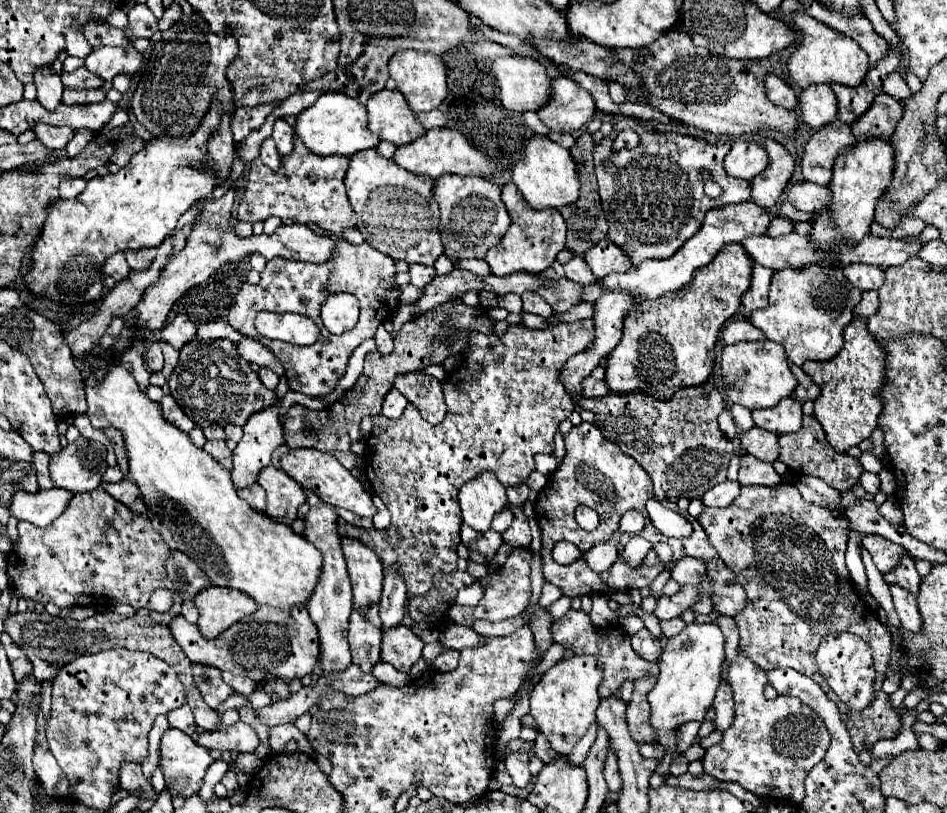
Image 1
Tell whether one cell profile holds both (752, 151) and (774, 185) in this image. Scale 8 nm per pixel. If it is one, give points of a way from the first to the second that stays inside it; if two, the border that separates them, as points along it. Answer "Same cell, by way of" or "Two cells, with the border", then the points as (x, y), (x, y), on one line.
Two cells, with the border (751, 181), (756, 176), (759, 176), (760, 172), (764, 172), (764, 170), (768, 167), (769, 164), (769, 156), (766, 152), (766, 147), (763, 142)

